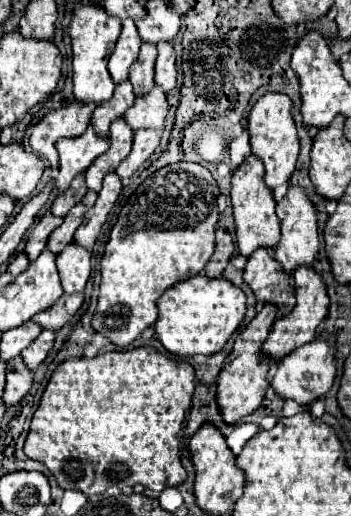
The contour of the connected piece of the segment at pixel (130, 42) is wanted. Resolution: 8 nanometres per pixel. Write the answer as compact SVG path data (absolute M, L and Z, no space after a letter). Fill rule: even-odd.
M122 20L120 38L116 42L116 48L110 56L110 60L108 60L108 70L110 70L114 84L128 80L128 70L130 70L132 62L138 58L140 44L142 44L142 40L136 32L134 20Z

